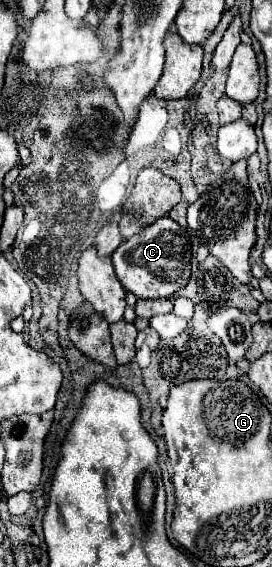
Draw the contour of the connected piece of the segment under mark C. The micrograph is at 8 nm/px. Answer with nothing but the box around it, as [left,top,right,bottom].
[111,217,191,299]

